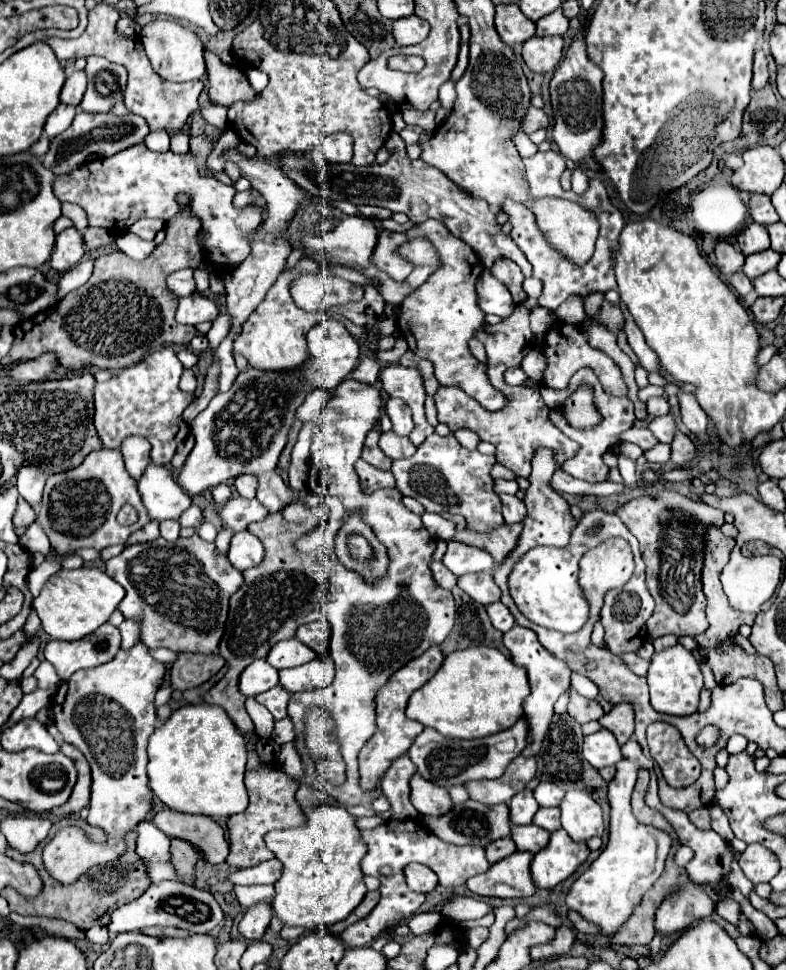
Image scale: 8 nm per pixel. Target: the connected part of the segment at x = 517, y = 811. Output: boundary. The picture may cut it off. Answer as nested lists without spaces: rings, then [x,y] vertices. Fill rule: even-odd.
[[[526,788],[526,790],[522,790],[520,794],[516,794],[516,796],[510,800],[508,808],[510,808],[510,822],[512,822],[512,824],[530,824],[540,806],[538,806],[538,802],[534,800],[532,790]]]

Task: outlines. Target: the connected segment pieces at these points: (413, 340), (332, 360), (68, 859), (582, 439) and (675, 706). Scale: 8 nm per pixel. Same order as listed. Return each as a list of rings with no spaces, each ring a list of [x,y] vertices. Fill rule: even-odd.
[[[428,220],[414,226],[410,232],[402,234],[382,230],[374,250],[374,264],[380,270],[388,272],[392,278],[404,280],[412,272],[412,264],[404,256],[400,256],[398,250],[400,246],[416,238],[426,238],[432,242],[440,258],[440,268],[434,274],[430,274],[430,278],[410,296],[406,296],[406,300],[400,304],[398,330],[406,338],[408,348],[418,358],[430,360],[434,364],[436,378],[440,384],[458,386],[490,412],[500,410],[504,406],[502,394],[498,394],[498,390],[490,386],[486,376],[486,364],[476,360],[468,350],[468,340],[484,324],[484,312],[478,308],[478,294],[476,294],[476,282],[482,276],[484,266],[478,260],[476,252],[470,246],[466,246],[466,242],[450,236],[446,226],[442,226],[438,220]]]
[[[322,320],[308,332],[306,340],[312,358],[302,366],[284,372],[264,372],[248,366],[248,370],[236,376],[228,392],[216,394],[208,408],[194,418],[190,428],[196,438],[196,446],[178,474],[178,484],[184,486],[184,492],[200,494],[228,478],[252,474],[258,478],[256,498],[270,513],[281,512],[294,500],[300,500],[310,508],[316,508],[323,502],[317,494],[306,492],[306,489],[298,492],[284,484],[276,474],[276,464],[284,450],[288,430],[292,428],[294,414],[304,404],[306,396],[318,388],[336,388],[356,368],[360,348],[346,326],[338,320]]]
[[[138,642],[132,650],[120,650],[120,652],[116,654],[114,660],[106,662],[106,666],[98,666],[98,668],[94,668],[94,670],[78,670],[78,674],[72,674],[66,682],[60,682],[60,686],[58,686],[58,690],[56,690],[56,694],[54,694],[54,700],[52,700],[54,722],[56,722],[56,728],[58,728],[58,732],[62,734],[64,742],[74,744],[74,746],[86,756],[86,760],[90,762],[90,768],[92,768],[92,800],[90,800],[90,814],[88,814],[86,820],[88,820],[90,826],[102,828],[102,830],[108,834],[108,840],[102,842],[102,844],[94,844],[94,842],[88,842],[88,840],[86,840],[86,836],[84,836],[82,830],[78,830],[78,828],[74,828],[74,826],[62,828],[62,830],[60,830],[60,832],[58,832],[48,844],[46,844],[46,848],[44,848],[44,856],[42,856],[42,860],[44,860],[44,868],[48,870],[48,874],[50,874],[56,882],[60,882],[60,884],[74,884],[74,882],[76,882],[80,876],[84,876],[90,868],[94,868],[94,866],[104,866],[104,864],[108,864],[108,862],[118,860],[122,854],[126,854],[126,848],[128,848],[128,846],[126,846],[126,834],[128,834],[128,832],[134,832],[134,830],[138,828],[138,824],[144,822],[144,818],[150,814],[150,810],[152,810],[152,790],[150,790],[150,786],[148,786],[148,772],[146,772],[146,766],[148,766],[146,744],[148,744],[150,734],[156,730],[156,706],[154,706],[154,694],[156,694],[156,690],[160,688],[160,682],[162,682],[162,678],[164,678],[164,672],[166,672],[164,664],[162,664],[162,662],[156,662],[156,660],[148,654],[148,648],[146,648],[142,642]]]
[[[580,368],[580,370],[572,376],[570,384],[568,384],[564,390],[554,390],[554,388],[542,386],[542,388],[540,388],[540,394],[542,394],[544,402],[550,406],[549,419],[553,425],[559,430],[562,430],[568,438],[580,444],[580,450],[578,450],[576,458],[570,458],[570,460],[562,466],[562,470],[564,470],[566,474],[570,474],[570,476],[574,476],[574,478],[580,478],[580,480],[586,480],[586,482],[602,482],[602,480],[606,478],[606,474],[608,474],[608,468],[606,468],[604,462],[602,462],[602,454],[604,454],[608,448],[618,446],[618,444],[620,444],[620,438],[618,438],[618,436],[628,430],[628,428],[634,426],[634,420],[636,420],[636,418],[634,418],[634,406],[632,406],[632,402],[626,400],[626,398],[618,398],[618,396],[612,396],[612,394],[606,394],[604,388],[602,388],[602,384],[598,382],[598,376],[596,376],[590,368]],[[582,382],[588,382],[588,384],[594,386],[594,402],[596,402],[598,410],[604,414],[602,424],[596,426],[594,430],[574,430],[574,428],[570,428],[564,415],[560,411],[560,404],[564,402],[564,398],[568,398],[568,396],[578,388],[578,384],[582,384]]]
[[[680,644],[656,652],[652,656],[648,670],[648,684],[650,684],[650,704],[656,712],[670,716],[690,716],[698,712],[698,696],[704,688],[700,662],[694,658],[692,652],[688,652]]]

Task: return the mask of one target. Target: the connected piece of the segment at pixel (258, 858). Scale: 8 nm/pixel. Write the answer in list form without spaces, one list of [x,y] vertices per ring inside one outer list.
[[[262,762],[258,770],[246,772],[246,788],[250,794],[250,804],[244,812],[234,814],[228,818],[228,832],[230,832],[230,854],[226,858],[228,866],[234,868],[250,868],[258,866],[260,862],[266,862],[274,858],[270,850],[266,850],[264,834],[274,828],[292,828],[304,822],[304,814],[296,802],[296,790],[298,784],[282,772],[278,764],[266,764]]]

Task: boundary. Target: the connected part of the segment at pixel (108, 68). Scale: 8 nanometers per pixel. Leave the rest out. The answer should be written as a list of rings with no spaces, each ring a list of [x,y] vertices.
[[[102,56],[86,58],[88,90],[80,102],[80,108],[88,114],[108,114],[114,104],[124,100],[126,70]]]

